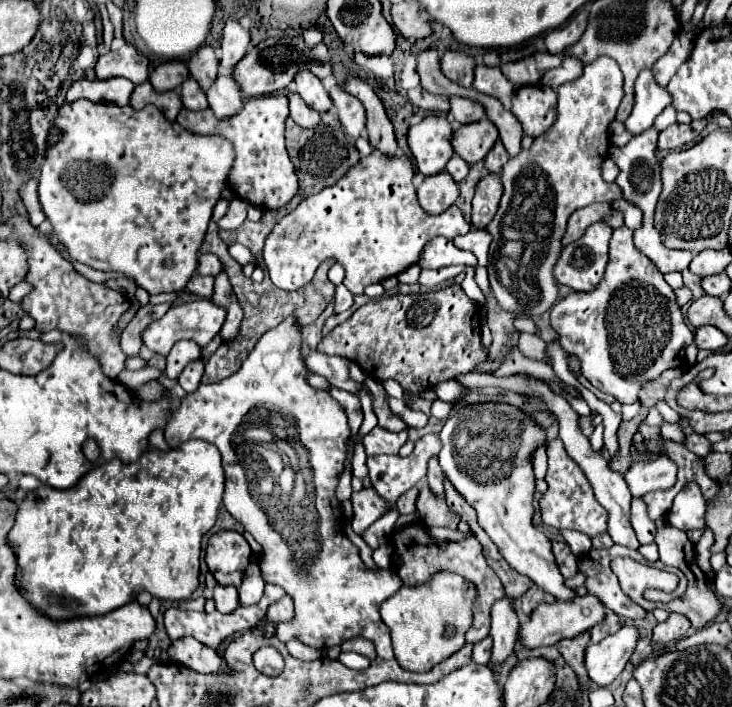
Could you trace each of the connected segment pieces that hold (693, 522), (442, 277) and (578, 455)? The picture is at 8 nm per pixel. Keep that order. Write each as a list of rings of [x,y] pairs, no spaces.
[[[689,483],[675,497],[667,519],[671,525],[675,525],[681,531],[703,529],[705,527],[705,507],[707,507],[707,501],[701,489],[695,483]]]
[[[459,265],[443,267],[443,269],[423,269],[421,275],[419,275],[419,283],[423,287],[437,287],[437,285],[453,279],[459,273],[461,273],[461,267]]]
[[[517,373],[517,375],[511,375],[511,377],[459,375],[457,379],[459,379],[465,387],[501,387],[501,389],[505,389],[505,391],[513,391],[513,393],[519,393],[519,395],[543,399],[543,403],[547,403],[549,411],[557,415],[557,421],[559,421],[559,437],[561,437],[561,441],[563,441],[563,445],[565,445],[565,451],[571,455],[571,459],[573,459],[575,463],[579,463],[579,467],[583,469],[585,477],[587,477],[589,483],[591,483],[595,499],[609,511],[609,535],[613,537],[613,541],[615,541],[617,545],[625,545],[625,547],[631,547],[631,549],[637,549],[637,547],[639,547],[637,535],[635,535],[635,531],[633,531],[633,527],[631,527],[631,523],[629,523],[632,495],[624,479],[624,475],[613,471],[610,468],[609,462],[601,456],[601,453],[591,447],[589,439],[587,439],[587,437],[581,433],[581,429],[579,429],[579,415],[571,409],[571,405],[567,403],[567,399],[565,399],[561,393],[555,393],[547,383],[537,381],[537,379],[533,379],[531,375],[525,375],[525,373]]]

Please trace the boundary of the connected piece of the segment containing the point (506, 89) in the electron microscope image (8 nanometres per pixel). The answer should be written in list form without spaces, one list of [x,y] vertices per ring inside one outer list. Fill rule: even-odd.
[[[477,65],[475,67],[475,83],[473,87],[485,95],[491,95],[503,103],[513,95],[513,83],[501,73],[499,67]]]

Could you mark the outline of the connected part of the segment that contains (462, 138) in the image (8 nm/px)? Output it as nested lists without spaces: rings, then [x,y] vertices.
[[[481,119],[475,123],[461,125],[459,131],[453,133],[453,149],[467,161],[477,163],[485,159],[485,155],[495,145],[499,133],[497,127],[489,119]]]

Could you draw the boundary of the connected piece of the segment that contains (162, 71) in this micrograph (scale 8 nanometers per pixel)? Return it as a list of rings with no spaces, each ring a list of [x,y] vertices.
[[[171,61],[171,63],[161,63],[151,71],[151,85],[155,91],[171,91],[181,87],[181,83],[189,77],[189,69],[181,61]]]

